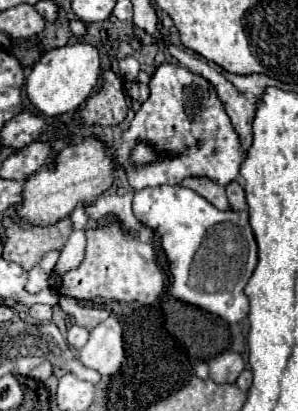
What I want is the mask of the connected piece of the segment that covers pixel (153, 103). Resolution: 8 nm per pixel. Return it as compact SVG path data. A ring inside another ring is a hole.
M161 63L149 81L149 99L131 119L121 143L111 151L117 169L125 173L135 191L145 185L177 185L185 177L213 177L221 185L231 183L239 175L243 151L239 135L217 97L215 87L201 75L183 65ZM143 141L153 147L157 159L147 165L133 165L129 155Z

